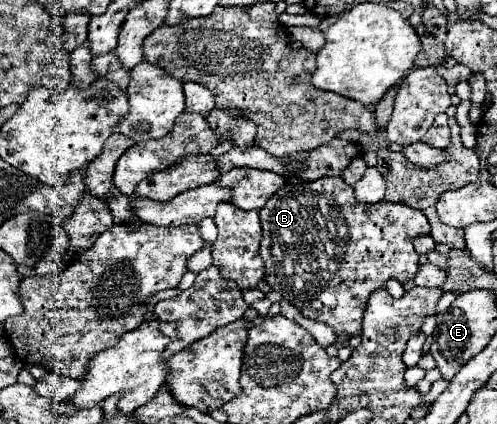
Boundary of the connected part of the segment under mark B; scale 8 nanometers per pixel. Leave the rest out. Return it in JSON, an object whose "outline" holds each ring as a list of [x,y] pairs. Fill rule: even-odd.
{"outline":[[[323,177],[313,183],[281,187],[267,205],[259,211],[263,225],[261,257],[265,261],[265,281],[271,287],[281,287],[287,301],[311,303],[305,309],[305,317],[329,325],[335,335],[361,335],[361,319],[367,307],[371,291],[385,287],[395,277],[401,283],[415,277],[419,267],[419,255],[413,249],[417,235],[429,233],[429,221],[419,209],[411,209],[403,203],[359,203],[353,195],[353,187],[341,177]]]}

